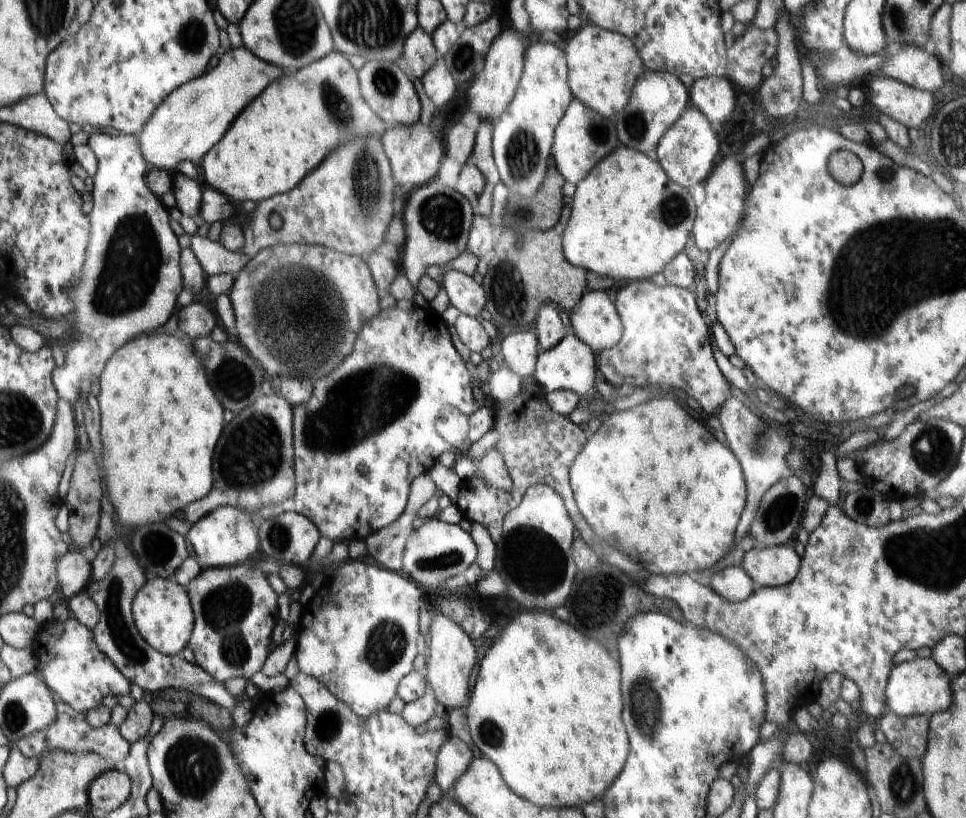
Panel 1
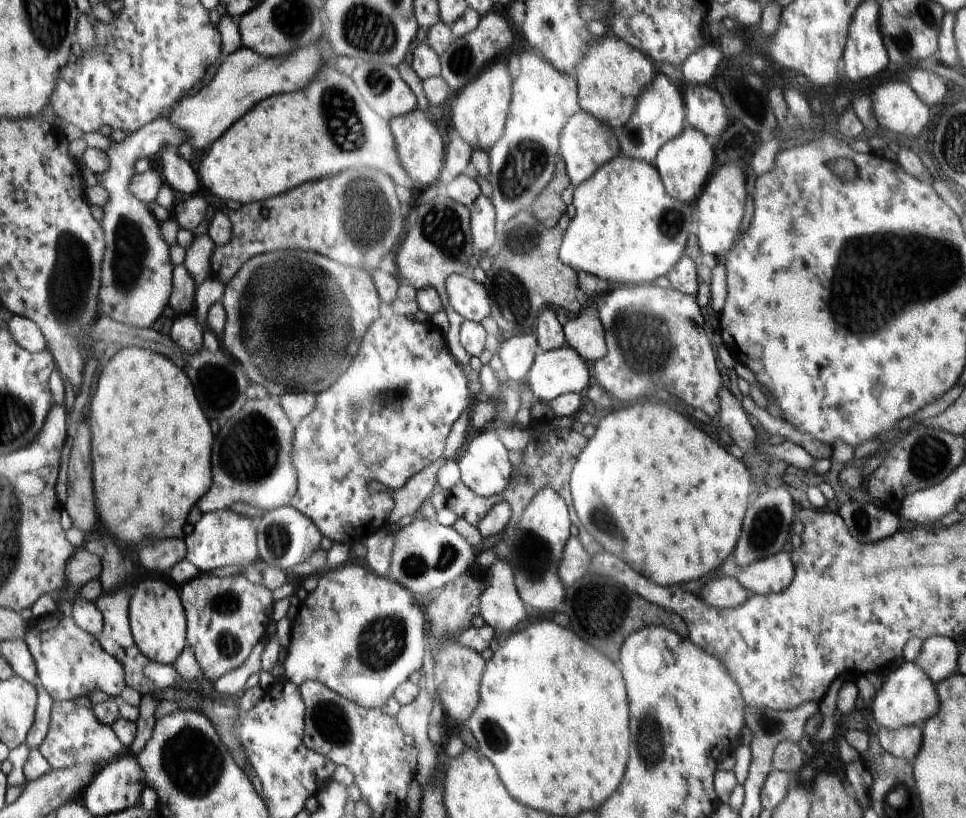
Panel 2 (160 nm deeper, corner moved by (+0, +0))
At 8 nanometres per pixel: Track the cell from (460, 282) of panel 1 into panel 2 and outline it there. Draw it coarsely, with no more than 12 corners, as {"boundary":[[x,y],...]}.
{"boundary":[[450,275],[449,305],[462,318],[480,323],[490,315],[485,285]]}

